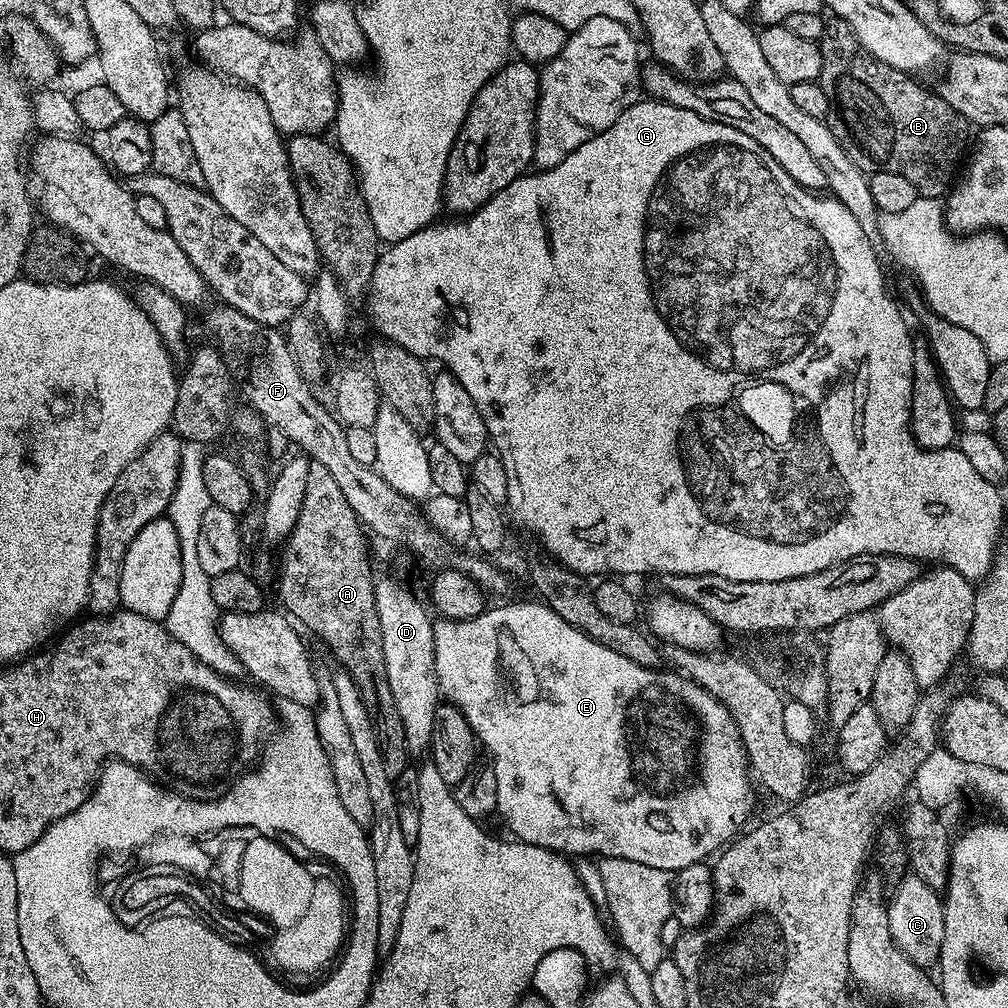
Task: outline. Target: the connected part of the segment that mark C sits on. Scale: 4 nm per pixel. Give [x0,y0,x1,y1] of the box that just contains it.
[887,874,946,969]

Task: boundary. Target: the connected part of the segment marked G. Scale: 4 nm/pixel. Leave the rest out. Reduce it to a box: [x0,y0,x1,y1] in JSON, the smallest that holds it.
[366,98,1004,582]

